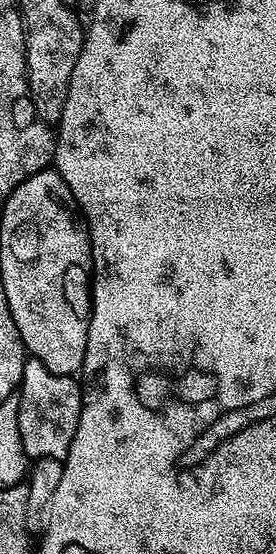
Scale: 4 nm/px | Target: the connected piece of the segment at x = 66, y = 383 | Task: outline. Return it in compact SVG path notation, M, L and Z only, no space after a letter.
M34 357L26 360L17 397L19 436L22 439L22 451L29 459L46 457L64 462L79 427L81 390L76 376L64 377L47 371L47 367L43 367L43 363Z

